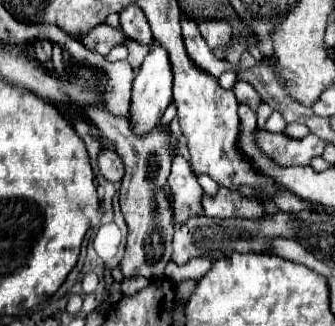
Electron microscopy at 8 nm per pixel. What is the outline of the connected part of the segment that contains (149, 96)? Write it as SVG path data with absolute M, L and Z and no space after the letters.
M154 44L148 56L144 58L142 66L136 72L134 86L132 86L132 124L138 134L146 134L150 128L154 128L166 106L172 102L172 64L168 62L168 50L160 44Z

